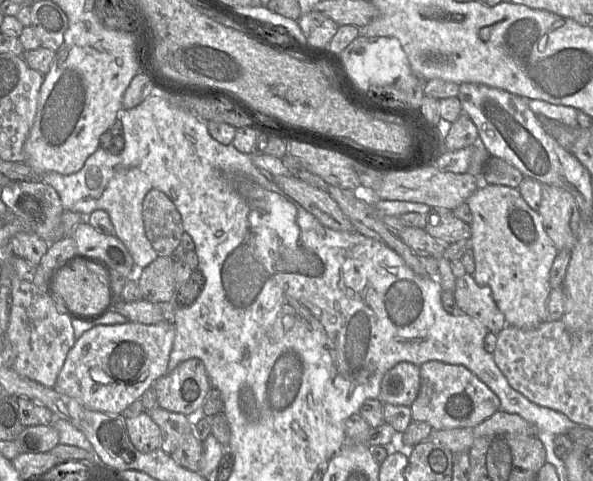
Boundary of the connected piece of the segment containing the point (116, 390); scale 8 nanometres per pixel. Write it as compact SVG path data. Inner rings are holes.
M169 318L155 325L130 321L96 325L84 332L70 349L54 388L87 409L121 414L167 373L174 337L175 326Z

